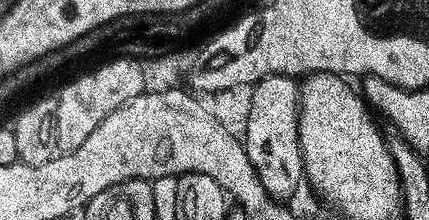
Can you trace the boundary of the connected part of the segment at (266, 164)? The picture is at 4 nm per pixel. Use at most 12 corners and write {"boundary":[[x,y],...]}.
{"boundary":[[300,84],[252,86],[243,144],[259,183],[289,199],[305,181]]}

